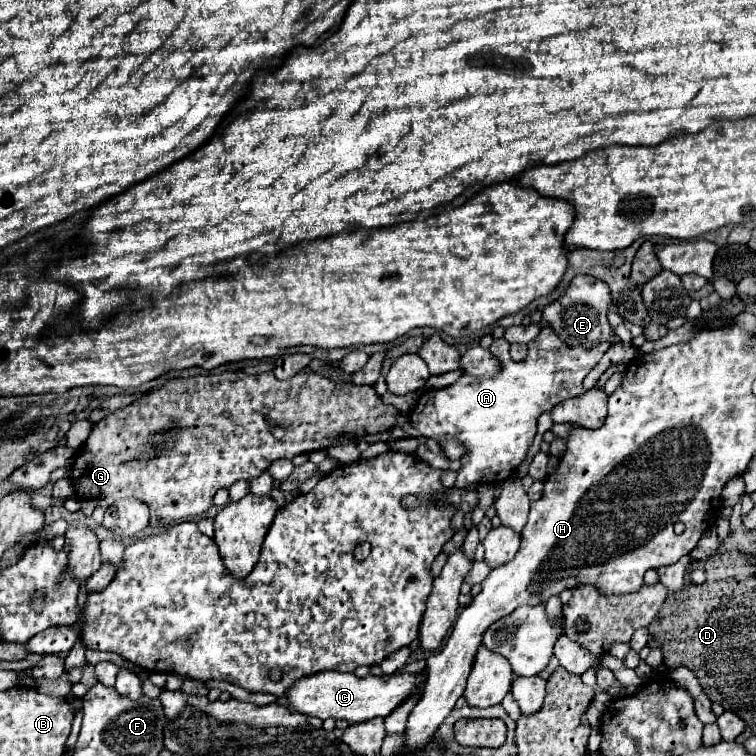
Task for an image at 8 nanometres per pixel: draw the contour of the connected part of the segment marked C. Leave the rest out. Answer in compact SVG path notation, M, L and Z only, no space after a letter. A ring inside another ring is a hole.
M327 670L323 674L313 674L309 678L299 678L291 690L287 690L285 698L291 710L305 714L305 716L317 716L321 720L335 718L335 720L347 720L349 724L365 722L371 718L385 718L391 714L393 708L397 708L407 696L411 696L411 690L419 684L419 674L391 674L391 676L373 676L367 674L365 678L357 678L355 674L341 674L335 670Z

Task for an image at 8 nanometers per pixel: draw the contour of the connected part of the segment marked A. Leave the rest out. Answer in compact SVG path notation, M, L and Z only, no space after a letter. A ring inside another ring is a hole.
M543 326L539 336L529 342L527 358L523 362L513 362L509 358L509 342L505 338L496 339L489 350L503 366L497 378L473 378L463 374L451 386L427 390L411 412L413 428L425 438L435 438L439 442L457 440L465 446L461 470L455 478L457 488L481 482L501 482L523 462L537 434L539 414L551 410L557 402L583 394L583 378L601 360L609 346L611 342L601 342L591 350L585 350L583 346L569 348L549 326Z

